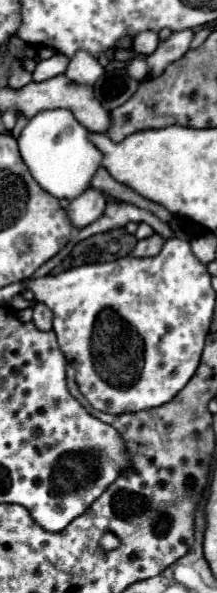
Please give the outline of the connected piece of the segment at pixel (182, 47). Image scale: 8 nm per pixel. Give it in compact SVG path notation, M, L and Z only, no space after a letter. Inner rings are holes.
M183 29L183 31L171 33L169 39L159 41L159 47L151 55L145 57L147 67L149 67L149 77L155 79L155 77L163 75L167 65L171 65L173 61L181 59L187 53L187 49L189 49L191 39L193 39L193 31L191 29Z

